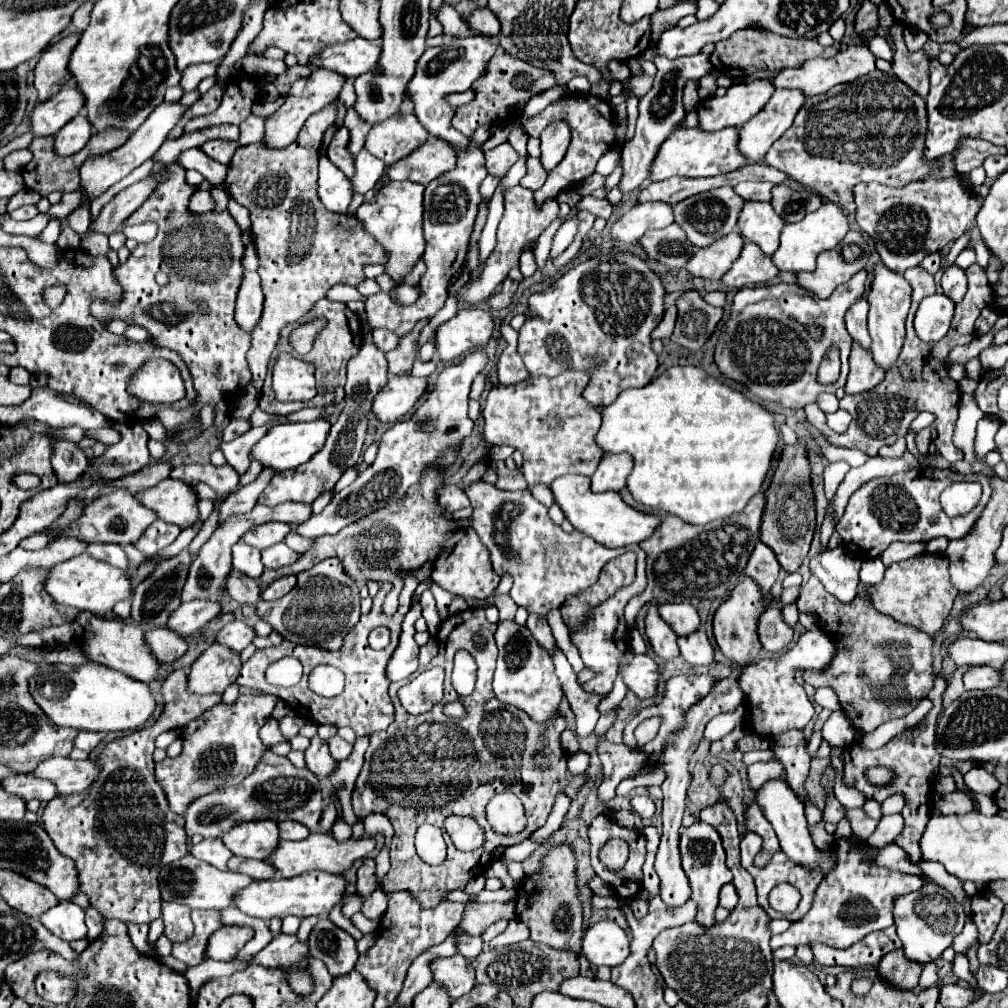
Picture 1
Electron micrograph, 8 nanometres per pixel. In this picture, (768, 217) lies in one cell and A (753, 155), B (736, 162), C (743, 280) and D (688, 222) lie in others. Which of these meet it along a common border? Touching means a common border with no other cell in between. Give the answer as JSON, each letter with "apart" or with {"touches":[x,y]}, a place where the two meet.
{"A":"apart","B":"apart","C":{"touches":[759,247]},"D":{"touches":[738,215]}}

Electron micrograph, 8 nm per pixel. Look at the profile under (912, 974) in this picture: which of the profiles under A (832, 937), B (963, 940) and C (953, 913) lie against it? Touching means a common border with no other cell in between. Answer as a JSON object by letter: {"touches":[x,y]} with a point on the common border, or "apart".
{"A":"apart","B":"apart","C":{"touches":[910,959]}}

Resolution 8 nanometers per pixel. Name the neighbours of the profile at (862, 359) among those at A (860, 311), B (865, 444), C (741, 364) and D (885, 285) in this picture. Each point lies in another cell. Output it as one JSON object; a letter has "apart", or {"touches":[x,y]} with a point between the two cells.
{"A":{"touches":[860,346]},"B":{"touches":[872,389]},"C":{"touches":[848,358]},"D":{"touches":[875,362]}}

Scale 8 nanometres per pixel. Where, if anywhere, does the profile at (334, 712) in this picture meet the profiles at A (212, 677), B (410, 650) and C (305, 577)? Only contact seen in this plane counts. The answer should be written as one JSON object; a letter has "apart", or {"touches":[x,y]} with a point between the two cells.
{"A":{"touches":[239,672]},"B":{"touches":[396,645]},"C":{"touches":[324,647]}}

